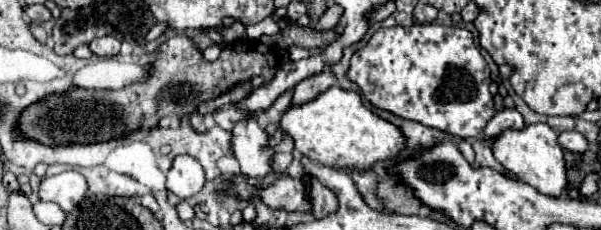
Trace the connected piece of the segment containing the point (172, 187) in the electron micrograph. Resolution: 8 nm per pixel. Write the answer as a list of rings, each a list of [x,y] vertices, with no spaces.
[[[175,156],[167,172],[167,190],[181,200],[197,194],[205,184],[205,172],[191,156]]]

